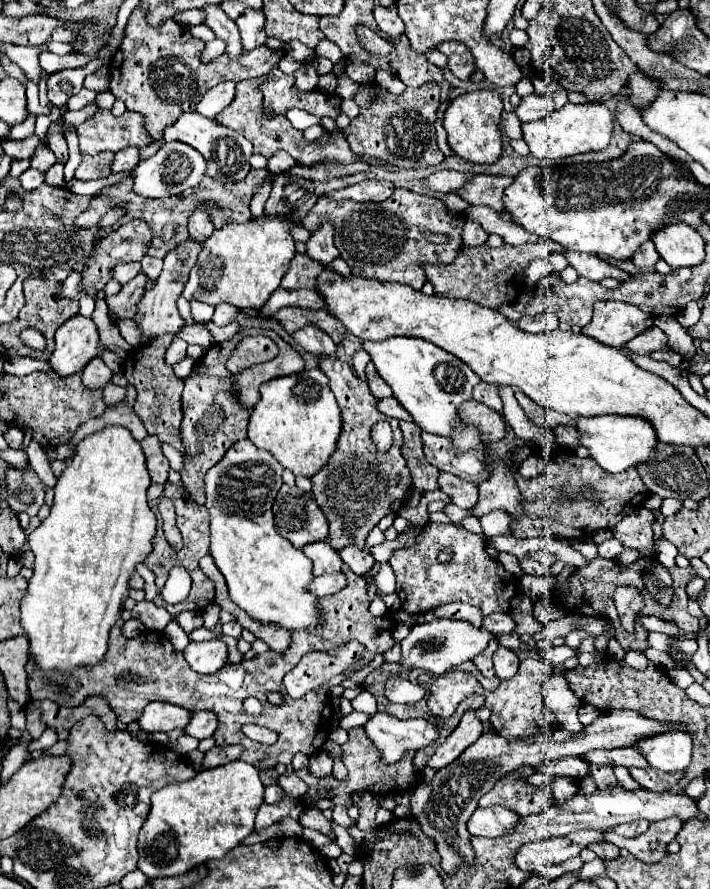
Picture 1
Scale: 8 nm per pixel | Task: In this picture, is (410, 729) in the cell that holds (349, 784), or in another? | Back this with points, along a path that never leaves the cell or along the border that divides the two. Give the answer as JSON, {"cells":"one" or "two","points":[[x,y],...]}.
{"cells":"two","points":[[363,727],[369,740],[377,749],[382,763],[396,764],[401,761],[401,758],[406,757],[412,751]]}

